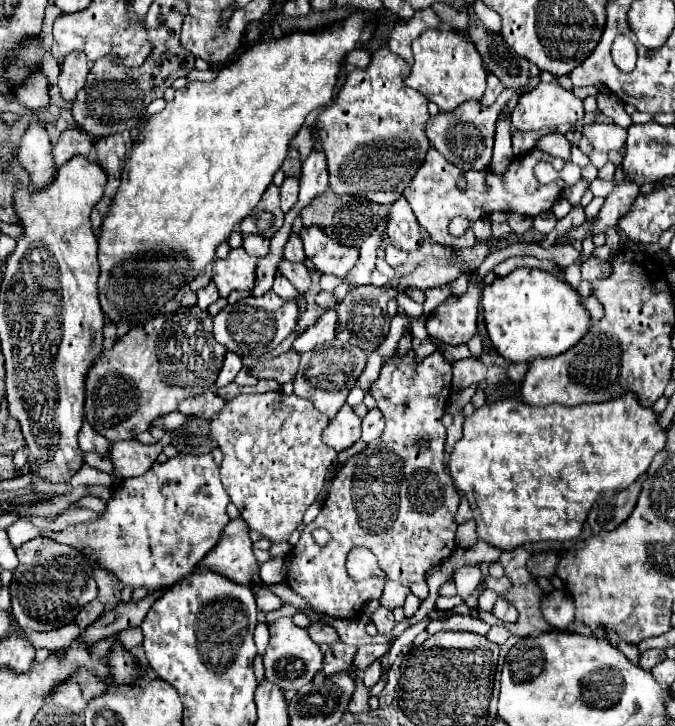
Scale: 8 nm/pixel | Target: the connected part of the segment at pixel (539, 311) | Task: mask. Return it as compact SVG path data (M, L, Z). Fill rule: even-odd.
M516 268L482 290L484 324L498 354L510 362L530 362L538 356L566 352L588 332L592 320L580 306L580 296L556 274L536 268Z

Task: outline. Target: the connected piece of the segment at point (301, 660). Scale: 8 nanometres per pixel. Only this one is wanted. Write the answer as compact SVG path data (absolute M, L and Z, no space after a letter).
M278 618L270 626L270 642L264 652L264 670L266 680L276 684L282 690L298 690L312 682L312 678L322 670L324 656L318 648L318 644L312 642L308 632L304 628L298 628L292 618Z

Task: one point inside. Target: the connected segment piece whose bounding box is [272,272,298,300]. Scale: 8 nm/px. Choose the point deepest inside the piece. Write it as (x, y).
(281, 287)

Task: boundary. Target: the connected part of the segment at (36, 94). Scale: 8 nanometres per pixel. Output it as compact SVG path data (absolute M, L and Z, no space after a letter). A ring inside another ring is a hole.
M42 74L30 76L24 86L16 88L16 100L28 108L48 106L48 80Z

